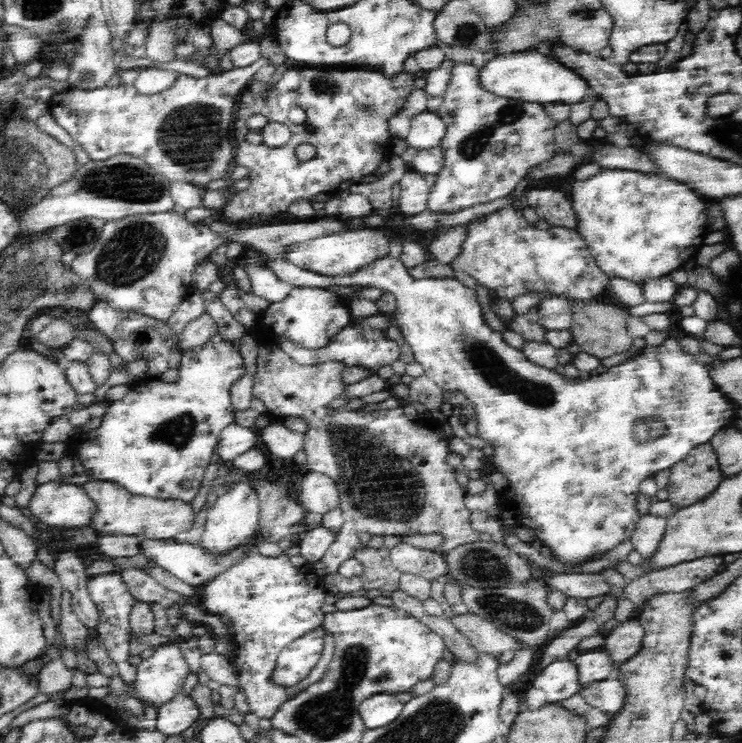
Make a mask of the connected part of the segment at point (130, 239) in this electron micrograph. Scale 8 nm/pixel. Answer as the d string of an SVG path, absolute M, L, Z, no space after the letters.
M172 211L159 213L142 213L132 216L106 220L96 244L90 252L78 255L70 264L70 271L78 278L82 286L95 292L100 301L109 304L116 311L138 312L156 320L167 321L176 312L180 301L191 289L192 272L204 258L223 244L222 239L212 233L202 222L190 223L185 217Z

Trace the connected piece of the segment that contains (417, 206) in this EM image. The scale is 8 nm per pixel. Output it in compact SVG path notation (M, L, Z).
M411 169L400 179L402 183L401 194L396 202L396 210L404 213L406 217L413 217L428 210L428 200L431 188L421 174Z

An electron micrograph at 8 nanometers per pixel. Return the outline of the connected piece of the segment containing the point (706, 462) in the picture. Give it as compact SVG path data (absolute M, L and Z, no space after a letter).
M709 442L699 444L693 448L682 460L671 466L668 483L665 486L668 499L676 508L686 508L707 496L710 496L724 482L725 474L722 472L716 451Z

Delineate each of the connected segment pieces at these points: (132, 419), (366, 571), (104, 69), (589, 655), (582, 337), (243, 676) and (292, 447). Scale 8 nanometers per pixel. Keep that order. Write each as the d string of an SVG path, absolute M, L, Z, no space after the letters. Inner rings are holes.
M217 333L204 348L183 353L177 368L180 378L176 384L168 384L160 377L136 382L123 398L108 401L108 408L98 428L75 434L73 439L66 442L66 450L71 458L76 456L80 460L90 481L111 482L136 496L190 503L200 488L222 429L234 420L235 410L232 408L228 390L230 384L238 376L242 376L244 368L240 353L236 353L236 349Z
M388 545L379 550L354 546L350 560L356 560L363 567L361 578L367 586L389 592L399 589L401 573L392 565Z
M88 14L86 26L76 38L76 56L67 80L74 90L103 88L120 72L114 64L111 29L106 21L101 22L92 14Z
M602 647L580 652L573 664L576 666L578 676L578 692L591 684L607 680L613 670L612 662Z
M567 297L573 314L571 332L574 343L580 346L580 351L587 352L598 358L608 358L612 354L625 352L632 348L633 337L627 332L628 309L612 304L606 304L594 298L580 300Z
M256 552L204 585L207 613L226 617L230 621L235 648L230 658L239 670L239 682L249 712L270 721L288 699L319 682L328 669L335 650L335 638L326 630L320 659L306 679L292 688L276 687L270 682L280 652L310 631L322 628L327 616L322 607L328 590L314 571L309 567L294 567L285 554L278 558L265 558Z
M276 419L261 432L262 442L270 450L271 458L292 460L305 445L305 434L285 427Z

